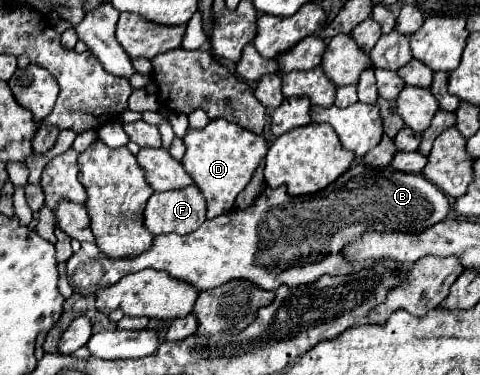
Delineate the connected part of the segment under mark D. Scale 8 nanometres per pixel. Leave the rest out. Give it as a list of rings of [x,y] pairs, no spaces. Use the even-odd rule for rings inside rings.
[[[225,118],[211,120],[201,130],[187,130],[183,142],[187,152],[181,164],[205,196],[209,220],[213,220],[219,214],[231,212],[237,194],[251,182],[257,166],[269,150],[269,142],[261,134],[253,134]]]

